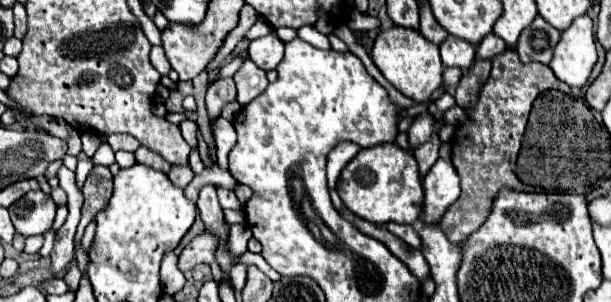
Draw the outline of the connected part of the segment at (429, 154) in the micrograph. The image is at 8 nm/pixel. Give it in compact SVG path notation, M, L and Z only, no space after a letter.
M435 134L427 144L423 144L423 146L419 146L415 152L413 152L413 156L415 156L415 160L417 160L417 164L419 164L419 174L421 174L421 178L425 178L425 174L431 170L431 166L437 162L437 158L439 158L439 154L437 154L437 150L439 150L439 136Z

